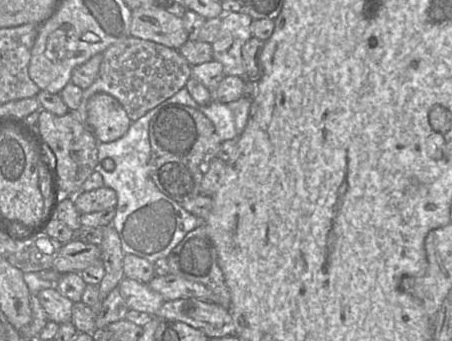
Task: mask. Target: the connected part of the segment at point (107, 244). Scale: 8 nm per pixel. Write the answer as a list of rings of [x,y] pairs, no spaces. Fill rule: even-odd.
[[[112,225],[103,227],[103,229],[100,248],[105,275],[99,284],[99,299],[94,306],[90,307],[96,315],[100,312],[102,303],[109,293],[125,278],[123,269],[125,253],[122,250],[119,234]]]

